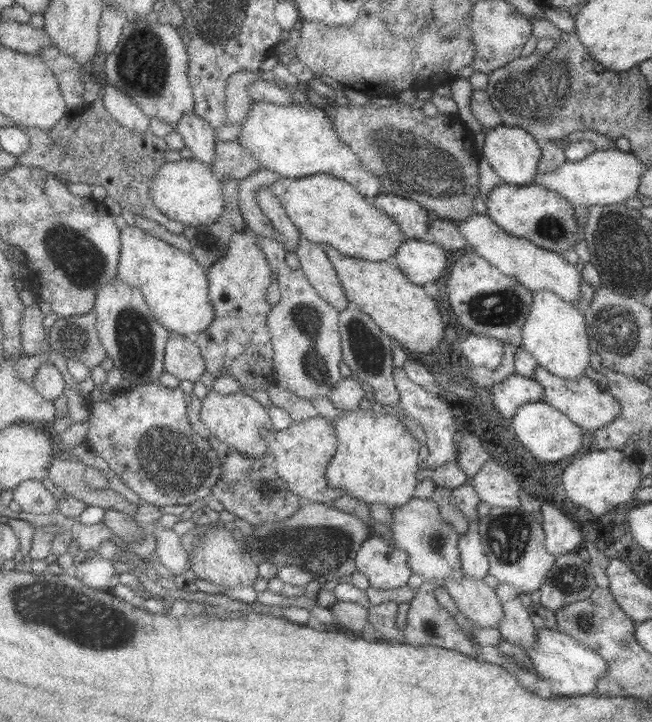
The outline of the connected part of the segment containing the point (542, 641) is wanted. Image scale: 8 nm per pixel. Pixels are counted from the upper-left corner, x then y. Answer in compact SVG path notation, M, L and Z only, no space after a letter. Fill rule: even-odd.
M549 628L538 630L535 647L524 649L532 664L535 665L540 683L550 682L552 697L595 695L597 680L603 677L610 668L602 656L587 647L583 642Z

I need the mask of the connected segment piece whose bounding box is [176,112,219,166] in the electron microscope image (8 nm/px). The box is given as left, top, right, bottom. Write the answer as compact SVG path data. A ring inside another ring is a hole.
M196 112L190 113L181 120L176 130L185 136L187 147L193 150L196 158L213 166L219 138L216 137L216 129L210 121Z

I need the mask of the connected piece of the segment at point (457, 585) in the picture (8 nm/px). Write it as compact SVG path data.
M463 575L461 579L446 579L443 586L455 600L459 611L470 619L474 627L497 627L504 611L494 588L484 579Z

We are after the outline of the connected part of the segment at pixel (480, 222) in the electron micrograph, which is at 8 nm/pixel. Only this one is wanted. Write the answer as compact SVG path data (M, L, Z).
M476 213L458 222L458 230L468 240L468 252L478 254L494 268L498 268L502 274L518 279L518 283L533 294L538 291L551 291L566 303L570 302L577 306L582 297L580 285L583 276L578 266L564 260L560 253L539 248L530 240L511 236L494 224L487 214Z

